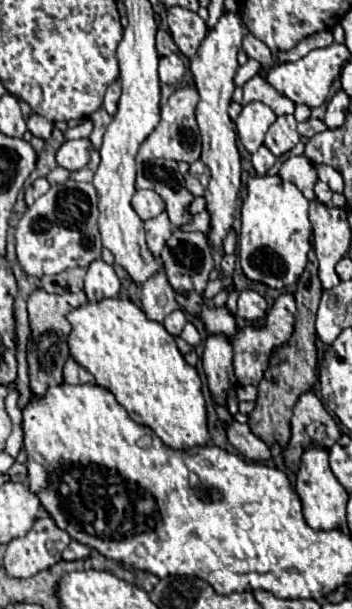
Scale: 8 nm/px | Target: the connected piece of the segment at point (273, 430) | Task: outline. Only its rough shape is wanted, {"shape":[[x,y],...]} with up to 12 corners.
{"shape":[[314,248],[296,284],[290,346],[278,348],[248,416],[268,446],[290,440],[292,408],[316,384]]}

